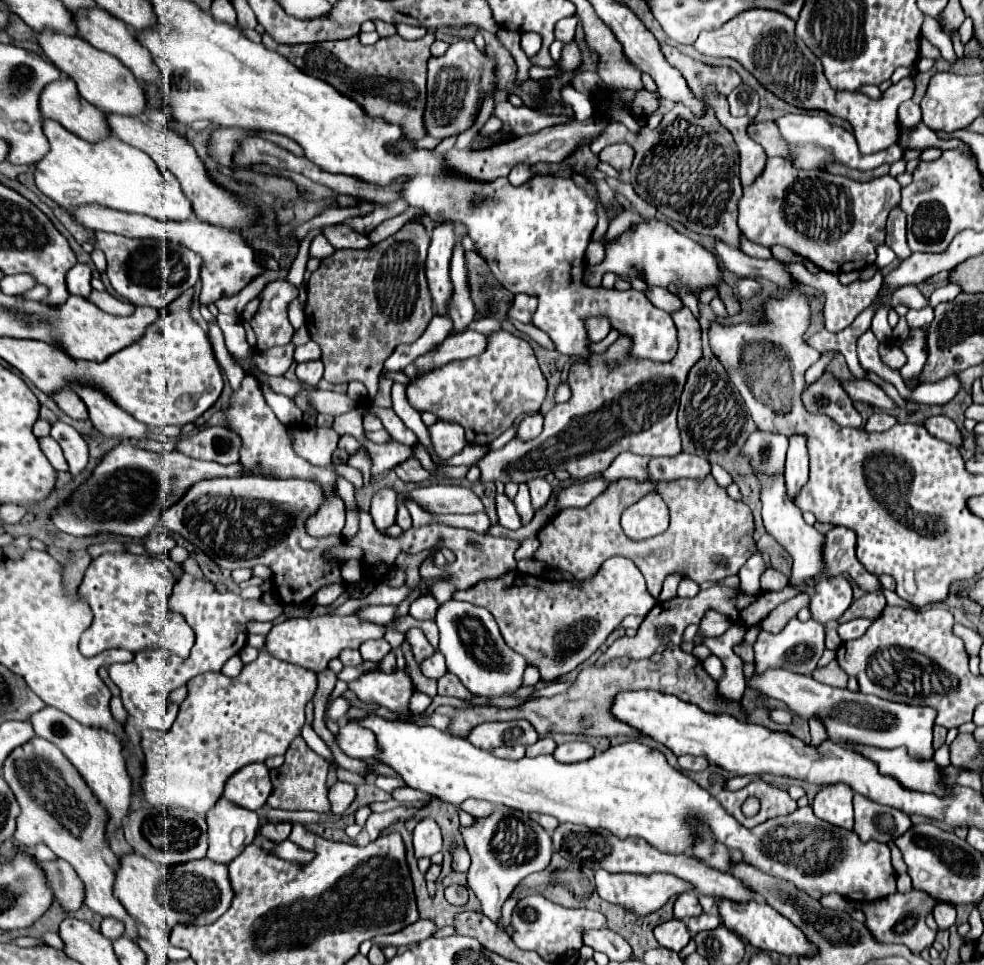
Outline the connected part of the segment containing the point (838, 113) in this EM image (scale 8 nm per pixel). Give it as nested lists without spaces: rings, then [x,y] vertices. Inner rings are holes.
[[[751,9],[749,13],[741,13],[741,17],[735,17],[713,33],[701,33],[693,47],[701,55],[731,57],[739,61],[769,93],[797,109],[825,111],[833,117],[849,121],[861,153],[877,153],[899,141],[901,125],[897,119],[897,109],[915,93],[915,81],[911,77],[891,85],[881,95],[881,99],[871,99],[857,91],[833,89],[823,73],[821,61],[799,37],[795,37],[795,21],[767,9]]]

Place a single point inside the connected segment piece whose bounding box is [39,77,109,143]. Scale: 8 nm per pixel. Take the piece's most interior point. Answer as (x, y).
(59, 101)

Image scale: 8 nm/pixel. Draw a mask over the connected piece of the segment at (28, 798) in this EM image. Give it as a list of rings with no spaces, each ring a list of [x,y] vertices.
[[[33,737],[27,745],[21,745],[9,753],[3,763],[3,779],[21,805],[17,831],[13,835],[15,843],[29,849],[43,843],[57,857],[69,861],[85,883],[85,905],[103,917],[117,917],[125,921],[125,935],[137,941],[137,923],[113,897],[113,881],[119,859],[109,849],[105,839],[109,815],[93,795],[89,785],[83,781],[79,771],[73,769],[73,763],[53,743],[41,737]]]

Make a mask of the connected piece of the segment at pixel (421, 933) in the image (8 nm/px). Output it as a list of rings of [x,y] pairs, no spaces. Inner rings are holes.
[[[419,919],[417,923],[401,929],[401,933],[393,933],[389,937],[375,937],[373,941],[377,945],[411,945],[411,943],[419,943],[419,941],[425,941],[429,939],[433,933],[437,931],[437,925],[429,919]]]

